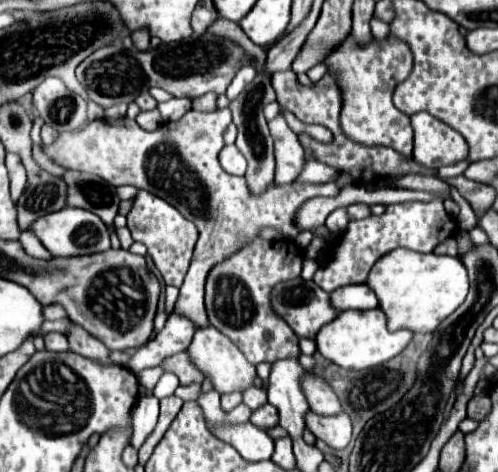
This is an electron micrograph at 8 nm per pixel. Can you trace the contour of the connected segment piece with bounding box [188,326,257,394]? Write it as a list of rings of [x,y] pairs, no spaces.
[[[208,326],[204,330],[198,328],[196,334],[194,334],[192,344],[188,346],[188,352],[190,352],[192,362],[204,372],[204,376],[212,378],[216,392],[220,392],[220,394],[234,392],[234,390],[242,392],[244,388],[254,385],[254,378],[257,376],[256,367],[248,364],[242,352],[230,342],[230,338],[226,338],[214,326]]]

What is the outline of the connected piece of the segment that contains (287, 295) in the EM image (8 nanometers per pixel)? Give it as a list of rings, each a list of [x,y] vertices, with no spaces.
[[[294,278],[274,286],[272,308],[290,324],[290,328],[296,332],[298,338],[316,338],[318,330],[338,316],[338,310],[334,310],[330,302],[330,294],[320,290],[320,286],[316,286],[312,280],[302,278]]]

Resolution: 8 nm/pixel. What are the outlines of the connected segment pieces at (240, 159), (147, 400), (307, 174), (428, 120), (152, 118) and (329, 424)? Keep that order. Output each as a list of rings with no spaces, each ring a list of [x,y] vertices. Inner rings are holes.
[[[228,144],[222,148],[220,152],[220,164],[228,174],[236,174],[236,176],[244,176],[246,172],[246,158],[236,150],[234,144]]]
[[[142,396],[142,398],[138,398],[138,402],[133,408],[133,435],[130,444],[137,450],[158,422],[158,404],[160,404],[160,400],[156,396]]]
[[[306,150],[306,164],[304,164],[304,170],[296,182],[300,182],[300,184],[326,184],[326,182],[334,180],[336,176],[338,176],[338,170],[334,170],[334,166],[326,166],[324,162],[316,162],[314,154],[310,154],[310,150]]]
[[[418,112],[410,120],[412,120],[412,128],[414,128],[414,160],[420,166],[438,170],[440,166],[468,158],[466,140],[454,128],[446,126],[444,122],[440,122],[438,118],[434,118],[432,114],[426,114],[426,112]]]
[[[150,110],[150,112],[140,112],[136,122],[146,130],[154,130],[154,128],[158,128],[162,124],[162,118],[160,118],[158,110]]]
[[[308,412],[306,426],[316,438],[324,440],[332,448],[346,448],[352,438],[352,422],[346,414],[318,416],[314,412]]]

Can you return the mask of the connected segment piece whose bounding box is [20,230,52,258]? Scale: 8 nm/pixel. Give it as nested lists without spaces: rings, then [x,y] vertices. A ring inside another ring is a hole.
[[[24,230],[20,234],[20,242],[24,246],[24,250],[34,256],[34,258],[52,258],[52,254],[42,246],[42,242],[38,242],[38,238],[34,238],[32,230]]]

